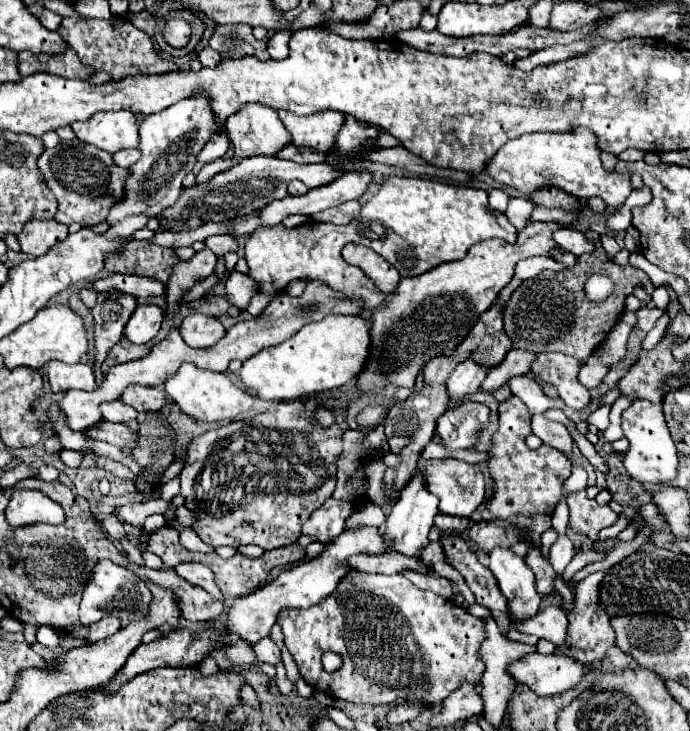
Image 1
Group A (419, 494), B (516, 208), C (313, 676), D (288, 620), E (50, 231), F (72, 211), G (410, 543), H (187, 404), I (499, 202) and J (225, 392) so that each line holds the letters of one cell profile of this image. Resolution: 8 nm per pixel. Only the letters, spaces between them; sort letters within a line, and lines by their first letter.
A G
B
C D
E
F
H J
I

